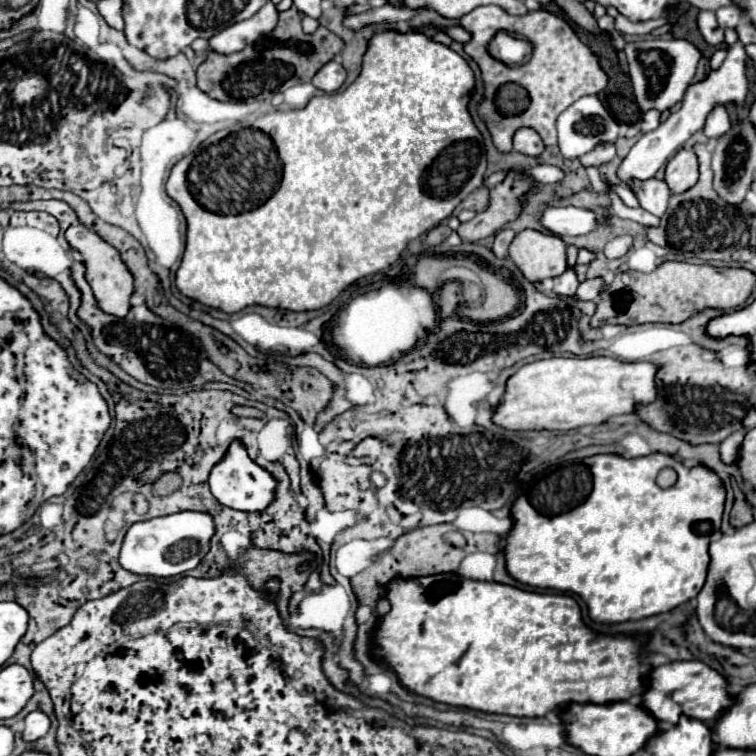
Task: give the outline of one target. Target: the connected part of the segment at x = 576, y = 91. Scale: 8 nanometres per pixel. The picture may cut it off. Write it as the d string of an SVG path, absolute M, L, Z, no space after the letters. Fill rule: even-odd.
M481 5L461 17L461 27L467 27L473 35L471 41L465 45L465 53L471 55L481 67L481 77L485 81L485 103L479 107L479 115L487 123L493 135L493 143L499 151L511 151L513 133L523 125L535 129L545 145L557 145L555 121L559 113L565 111L571 103L575 103L579 97L595 95L607 85L607 75L601 69L597 55L585 43L579 41L579 37L569 27L569 23L565 23L565 19L545 9L529 11L525 15L511 15L497 5ZM501 29L513 29L513 33L521 33L533 41L531 61L517 67L507 67L489 55L487 45L493 35ZM505 83L517 83L529 93L529 107L525 111L517 115L503 115L497 111L495 95Z

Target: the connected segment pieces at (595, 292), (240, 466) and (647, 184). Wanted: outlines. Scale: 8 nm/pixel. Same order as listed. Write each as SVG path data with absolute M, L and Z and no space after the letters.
M602 278L585 280L582 283L580 283L574 295L574 298L577 300L584 301L593 300L599 295L603 285L604 281Z
M235 439L229 445L225 457L213 467L209 475L209 487L217 501L239 511L265 511L277 499L277 483L279 481L267 469L263 469L249 457L247 447L241 439Z
M651 177L651 179L645 179L645 181L633 179L631 187L633 187L633 193L637 195L639 205L643 209L647 209L649 213L653 213L657 217L661 217L665 213L671 191L669 191L669 187L663 179L657 179L657 177Z

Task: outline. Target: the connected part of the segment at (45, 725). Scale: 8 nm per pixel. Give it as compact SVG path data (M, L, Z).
M31 711L25 717L25 729L23 729L23 739L25 741L35 741L39 737L43 737L49 731L49 717L43 711Z

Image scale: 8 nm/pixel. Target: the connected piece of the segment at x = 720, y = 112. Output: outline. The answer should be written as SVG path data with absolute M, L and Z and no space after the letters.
M715 107L713 109L713 115L709 115L707 123L705 123L705 135L709 139L717 139L721 137L725 131L729 129L729 117L727 117L727 111L725 107Z

